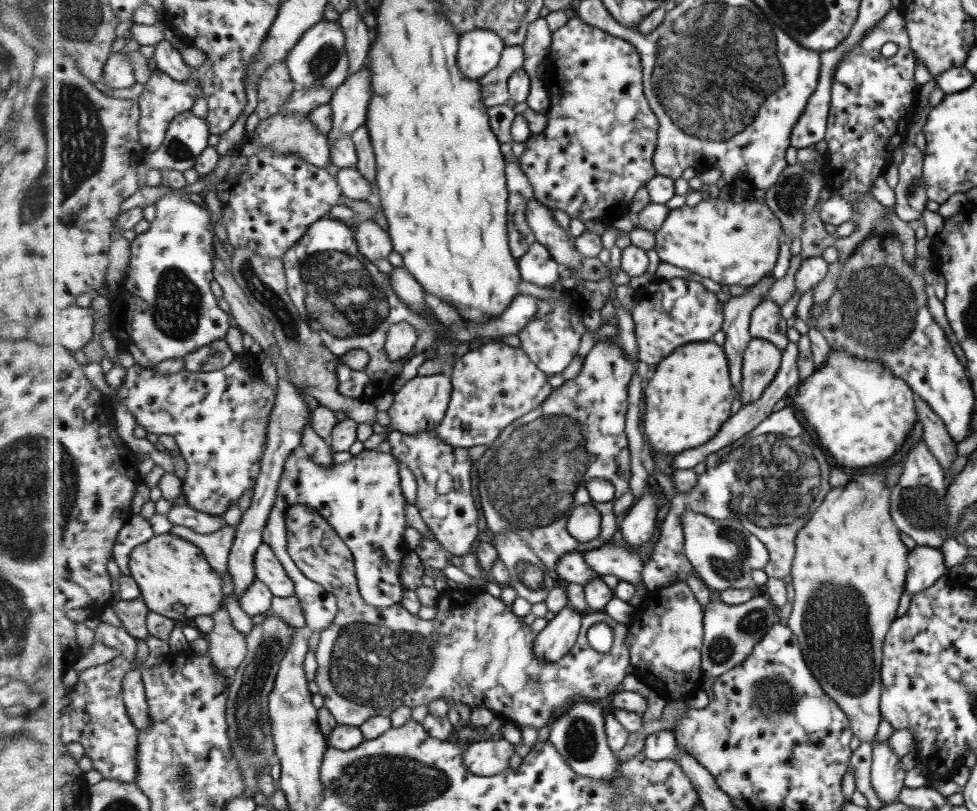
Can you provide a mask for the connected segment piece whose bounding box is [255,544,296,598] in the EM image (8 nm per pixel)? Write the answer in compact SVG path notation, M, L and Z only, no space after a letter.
M263 544L257 550L257 553L255 554L255 570L256 578L262 580L264 582L263 584L267 584L267 587L271 590L271 593L273 593L274 596L289 598L296 595L294 580L287 575L282 562L275 556L275 552L271 549L269 544Z

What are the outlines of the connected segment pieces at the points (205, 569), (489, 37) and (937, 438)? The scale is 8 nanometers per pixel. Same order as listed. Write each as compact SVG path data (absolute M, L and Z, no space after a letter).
M172 533L156 535L133 550L128 566L153 612L169 614L173 620L189 620L223 609L223 578L211 568L203 550L182 537Z
M475 29L463 33L459 40L459 68L469 80L481 80L498 68L503 51L503 37L495 31Z
M914 395L913 399L916 418L921 424L921 440L944 470L947 482L951 482L956 475L950 472L951 463L957 458L956 443L948 435L943 421L927 406L927 403L924 403L917 395Z

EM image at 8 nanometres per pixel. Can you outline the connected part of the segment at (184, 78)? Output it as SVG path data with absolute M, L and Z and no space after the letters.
M166 39L157 42L156 46L157 50L151 65L178 82L189 82L193 78L194 68L184 62L179 49L175 49Z

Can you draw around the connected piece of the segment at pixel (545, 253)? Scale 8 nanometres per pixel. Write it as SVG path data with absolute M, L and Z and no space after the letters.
M539 241L518 259L518 267L525 281L554 290L558 288L559 262L554 259L550 249Z

